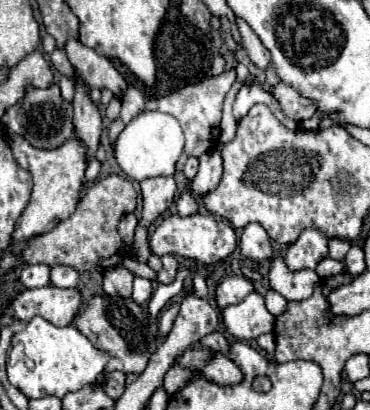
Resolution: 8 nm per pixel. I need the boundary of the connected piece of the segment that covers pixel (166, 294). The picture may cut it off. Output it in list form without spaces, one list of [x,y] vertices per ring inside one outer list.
[[[180,267],[180,269],[178,269],[178,277],[176,277],[174,283],[170,283],[170,285],[160,285],[160,287],[158,287],[158,291],[152,295],[152,299],[150,299],[150,303],[148,303],[148,309],[146,309],[150,321],[154,321],[156,315],[160,313],[160,309],[162,309],[174,295],[178,295],[178,293],[182,291],[182,281],[186,279],[186,275],[188,275],[188,271],[186,271],[184,267]]]

